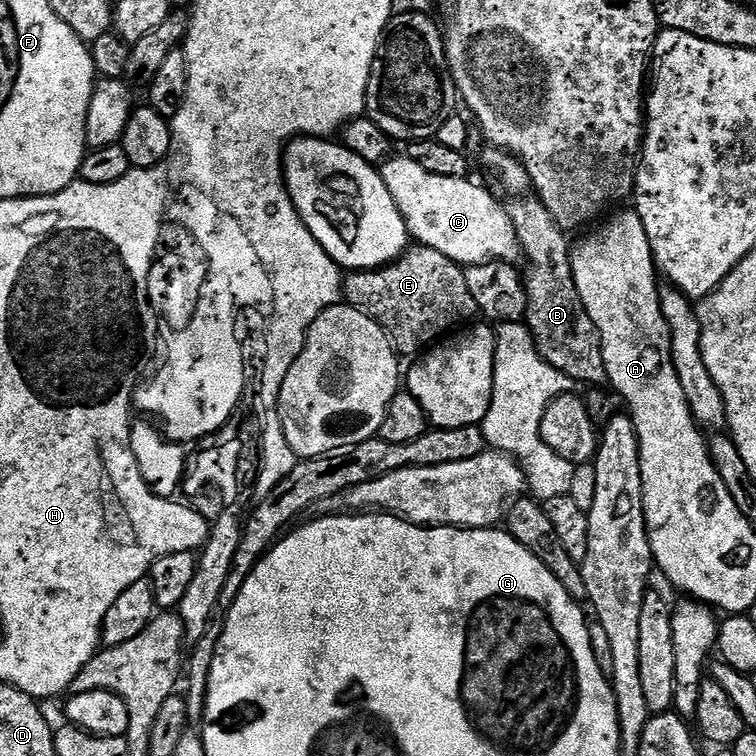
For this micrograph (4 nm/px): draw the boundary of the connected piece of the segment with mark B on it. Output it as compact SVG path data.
M527 194L513 199L507 205L506 211L510 222L516 231L523 259L528 259L528 269L522 272L524 292L528 297L526 327L531 332L532 343L535 344L540 357L550 366L554 366L564 376L572 377L573 381L592 380L604 372L604 355L600 345L600 335L586 314L586 306L582 306L582 298L578 294L578 286L572 273L572 257L570 255L570 240L567 240L565 229L554 222L550 210L535 195Z

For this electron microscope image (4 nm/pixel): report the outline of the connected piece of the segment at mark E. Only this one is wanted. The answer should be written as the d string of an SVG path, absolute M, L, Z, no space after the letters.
M412 246L383 268L356 270L349 276L352 277L349 280L347 277L342 284L343 299L378 322L392 347L404 358L423 353L445 334L451 333L455 324L471 321L471 316L478 312L467 286L465 269L433 248Z

